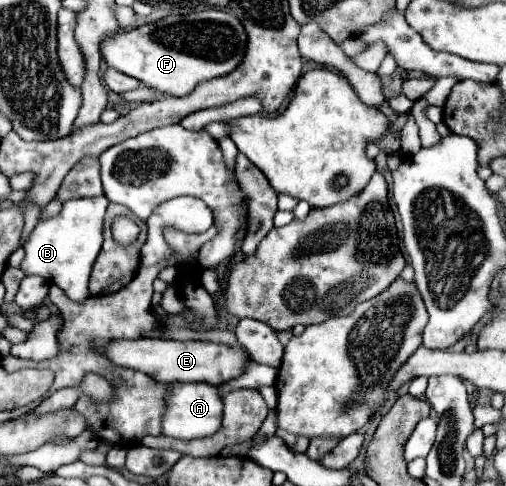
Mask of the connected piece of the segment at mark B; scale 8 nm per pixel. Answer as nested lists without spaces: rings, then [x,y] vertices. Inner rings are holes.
[[[105,195],[65,201],[59,215],[51,219],[43,219],[35,225],[35,229],[31,231],[31,235],[23,245],[25,259],[21,261],[19,269],[25,275],[39,275],[49,283],[55,283],[75,301],[87,299],[89,297],[87,283],[89,283],[91,267],[103,243],[101,233],[103,233],[103,215],[107,205],[109,205],[109,199]]]

